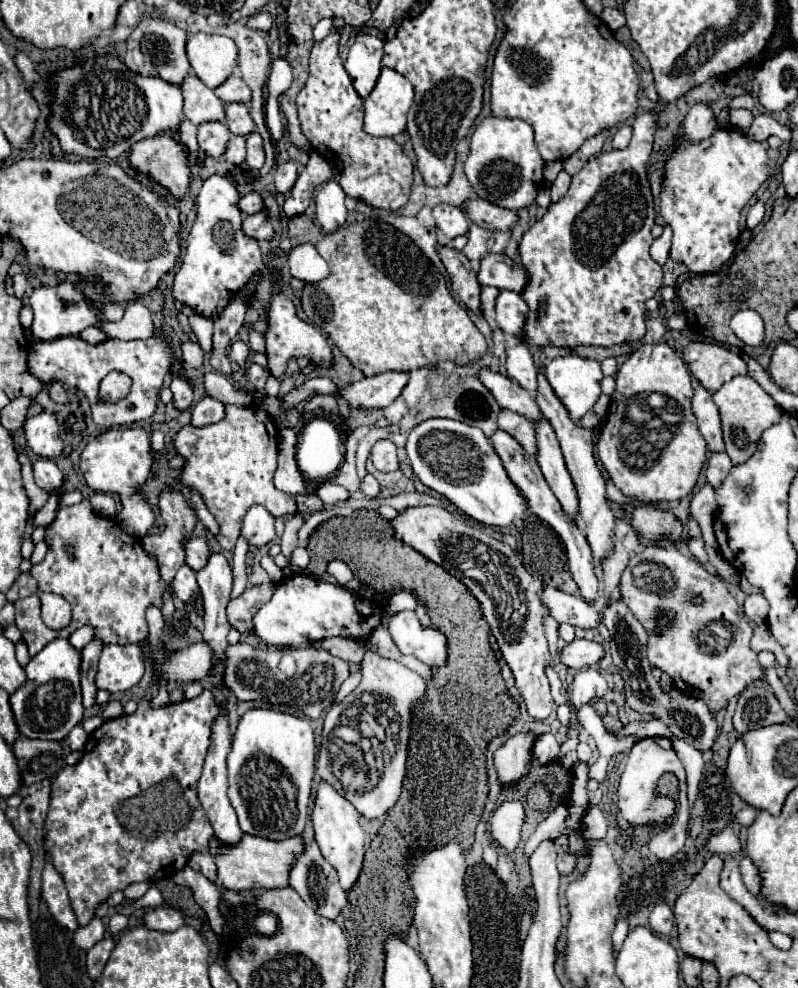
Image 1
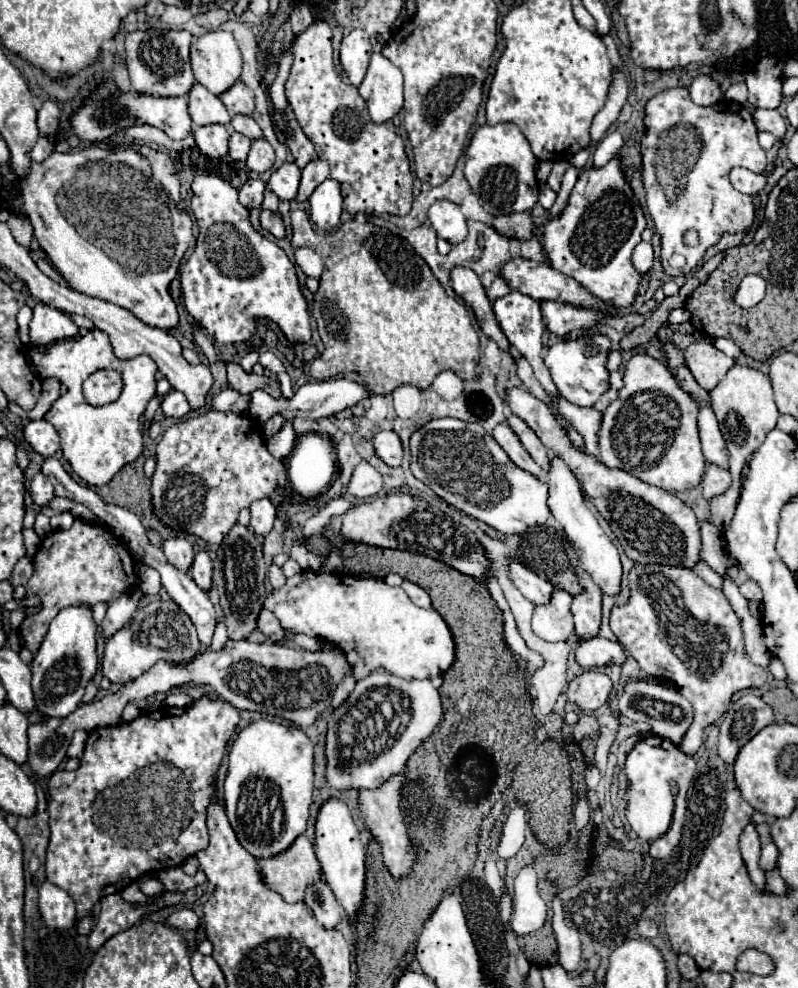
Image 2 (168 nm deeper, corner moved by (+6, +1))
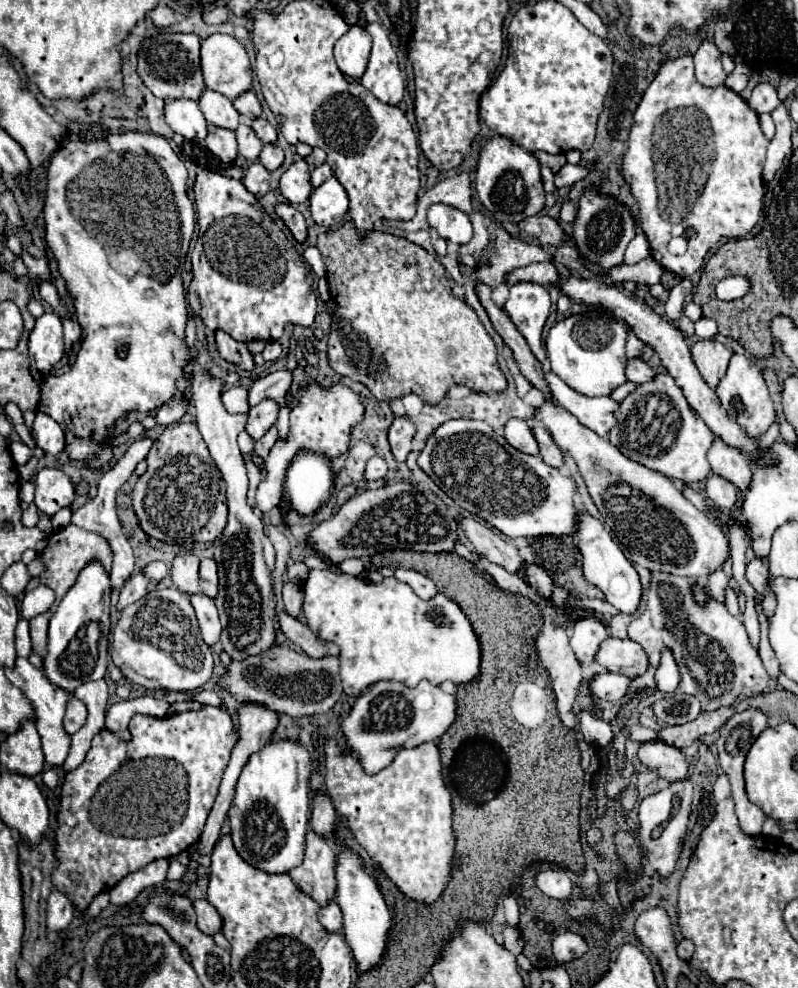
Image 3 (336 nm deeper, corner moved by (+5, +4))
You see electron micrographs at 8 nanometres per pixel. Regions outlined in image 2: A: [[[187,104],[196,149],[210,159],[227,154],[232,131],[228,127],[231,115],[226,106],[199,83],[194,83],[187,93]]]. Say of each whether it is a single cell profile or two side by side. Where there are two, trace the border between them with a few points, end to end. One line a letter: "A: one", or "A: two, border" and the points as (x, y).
A: two, border (227, 126), (224, 123), (210, 123), (193, 127)

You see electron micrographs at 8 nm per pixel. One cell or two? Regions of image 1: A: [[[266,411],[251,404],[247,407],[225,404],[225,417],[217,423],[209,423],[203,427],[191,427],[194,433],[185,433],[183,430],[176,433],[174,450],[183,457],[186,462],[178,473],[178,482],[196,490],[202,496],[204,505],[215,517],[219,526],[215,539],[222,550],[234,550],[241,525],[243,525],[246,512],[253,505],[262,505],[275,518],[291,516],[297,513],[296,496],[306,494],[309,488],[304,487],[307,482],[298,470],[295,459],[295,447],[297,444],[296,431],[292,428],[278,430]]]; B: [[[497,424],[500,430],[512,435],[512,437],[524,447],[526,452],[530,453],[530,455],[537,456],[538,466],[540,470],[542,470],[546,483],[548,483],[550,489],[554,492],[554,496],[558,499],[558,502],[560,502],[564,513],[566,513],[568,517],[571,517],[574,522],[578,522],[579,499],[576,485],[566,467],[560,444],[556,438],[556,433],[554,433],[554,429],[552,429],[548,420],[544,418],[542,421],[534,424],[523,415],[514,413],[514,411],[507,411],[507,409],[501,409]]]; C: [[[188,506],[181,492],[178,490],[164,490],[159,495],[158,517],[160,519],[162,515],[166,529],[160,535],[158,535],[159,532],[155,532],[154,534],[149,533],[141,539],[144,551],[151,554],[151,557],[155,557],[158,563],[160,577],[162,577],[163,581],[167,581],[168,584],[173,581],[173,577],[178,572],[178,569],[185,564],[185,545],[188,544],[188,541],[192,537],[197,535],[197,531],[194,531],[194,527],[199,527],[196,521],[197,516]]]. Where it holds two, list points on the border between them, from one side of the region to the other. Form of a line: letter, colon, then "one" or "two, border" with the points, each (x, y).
A: two, border (279, 430), (276, 470), (272, 477), (272, 482), (280, 490), (295, 496)
B: two, border (535, 424), (536, 440), (537, 455)
C: one

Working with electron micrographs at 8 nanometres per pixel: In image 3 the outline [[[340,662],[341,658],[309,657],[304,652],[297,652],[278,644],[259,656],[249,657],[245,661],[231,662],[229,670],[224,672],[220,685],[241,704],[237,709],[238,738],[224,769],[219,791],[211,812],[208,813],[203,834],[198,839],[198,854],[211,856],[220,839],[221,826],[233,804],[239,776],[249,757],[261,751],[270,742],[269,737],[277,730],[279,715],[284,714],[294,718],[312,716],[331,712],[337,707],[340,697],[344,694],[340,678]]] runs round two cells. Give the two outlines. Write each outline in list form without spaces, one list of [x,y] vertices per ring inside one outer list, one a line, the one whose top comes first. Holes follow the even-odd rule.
[[[284,646],[274,648],[259,656],[249,657],[245,661],[232,661],[229,670],[224,672],[220,685],[237,702],[262,702],[279,714],[289,717],[304,717],[331,712],[343,697],[340,678],[341,658],[309,657],[304,652],[297,652]]]
[[[245,701],[240,702],[240,704],[241,705],[239,705],[237,709],[237,723],[239,723],[237,729],[237,742],[235,742],[233,746],[231,757],[224,769],[223,777],[219,784],[219,791],[218,794],[216,794],[215,803],[212,805],[211,812],[208,813],[208,819],[203,834],[201,834],[201,837],[198,839],[198,854],[207,854],[211,856],[211,852],[213,852],[216,843],[220,839],[221,826],[226,817],[228,817],[229,809],[235,798],[237,782],[239,776],[241,776],[241,772],[243,772],[243,768],[245,768],[245,764],[247,764],[247,760],[253,753],[258,753],[270,742],[269,737],[274,735],[274,732],[277,730],[277,723],[279,723],[280,714],[278,710],[271,709],[270,706],[266,706],[265,703]]]

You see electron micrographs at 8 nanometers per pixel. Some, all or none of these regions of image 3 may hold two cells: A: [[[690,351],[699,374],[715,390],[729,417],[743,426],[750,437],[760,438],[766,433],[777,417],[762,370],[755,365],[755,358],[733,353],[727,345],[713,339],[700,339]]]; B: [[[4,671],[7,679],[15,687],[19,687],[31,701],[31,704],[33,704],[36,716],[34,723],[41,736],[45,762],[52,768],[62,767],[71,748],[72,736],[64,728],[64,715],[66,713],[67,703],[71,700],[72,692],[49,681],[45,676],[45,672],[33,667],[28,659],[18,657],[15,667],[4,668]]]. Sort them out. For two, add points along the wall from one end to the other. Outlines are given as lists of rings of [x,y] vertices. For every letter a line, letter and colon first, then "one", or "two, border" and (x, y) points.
A: two, border (733, 353), (730, 356), (724, 374), (714, 389)
B: one

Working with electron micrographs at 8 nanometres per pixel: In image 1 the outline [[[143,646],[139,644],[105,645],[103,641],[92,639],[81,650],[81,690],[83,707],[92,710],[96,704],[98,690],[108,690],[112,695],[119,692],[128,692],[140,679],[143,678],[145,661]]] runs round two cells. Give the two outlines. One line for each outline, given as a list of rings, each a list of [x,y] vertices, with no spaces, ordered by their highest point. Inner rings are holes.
[[[95,638],[81,650],[81,690],[83,707],[87,710],[92,710],[96,704],[96,695],[99,690],[96,685],[96,674],[104,647],[103,641]]]
[[[139,644],[105,645],[96,674],[97,688],[106,689],[113,695],[128,692],[139,683],[145,673],[142,648]]]

